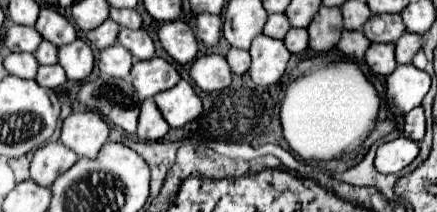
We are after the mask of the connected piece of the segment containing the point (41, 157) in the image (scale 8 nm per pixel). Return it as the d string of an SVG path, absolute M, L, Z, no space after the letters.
M47 142L35 150L31 160L31 178L41 186L51 186L57 176L77 162L71 148L61 142Z

